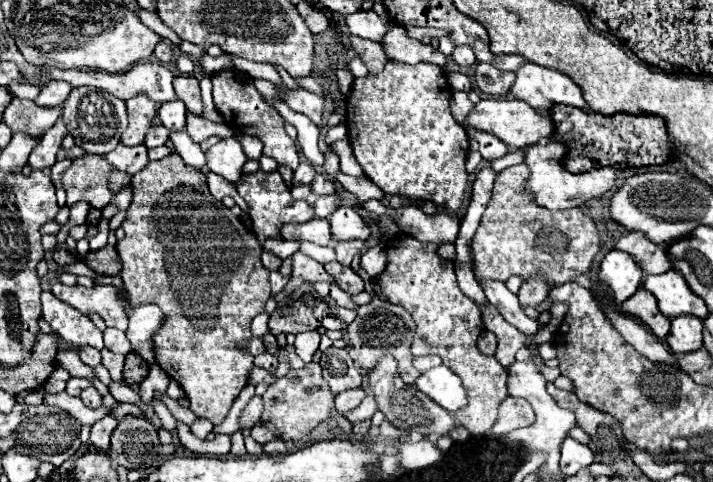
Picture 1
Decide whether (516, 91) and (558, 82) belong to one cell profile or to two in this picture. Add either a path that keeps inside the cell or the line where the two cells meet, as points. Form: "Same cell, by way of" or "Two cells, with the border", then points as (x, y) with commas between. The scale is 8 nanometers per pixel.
Same cell, by way of (554, 82)

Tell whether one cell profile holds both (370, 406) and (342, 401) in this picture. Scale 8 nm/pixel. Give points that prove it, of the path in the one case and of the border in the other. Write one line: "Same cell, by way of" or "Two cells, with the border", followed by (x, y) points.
Two cells, with the border (343, 415), (349, 413), (352, 409), (358, 407), (358, 405), (360, 405), (360, 403), (362, 403), (362, 401), (367, 397), (368, 392)

